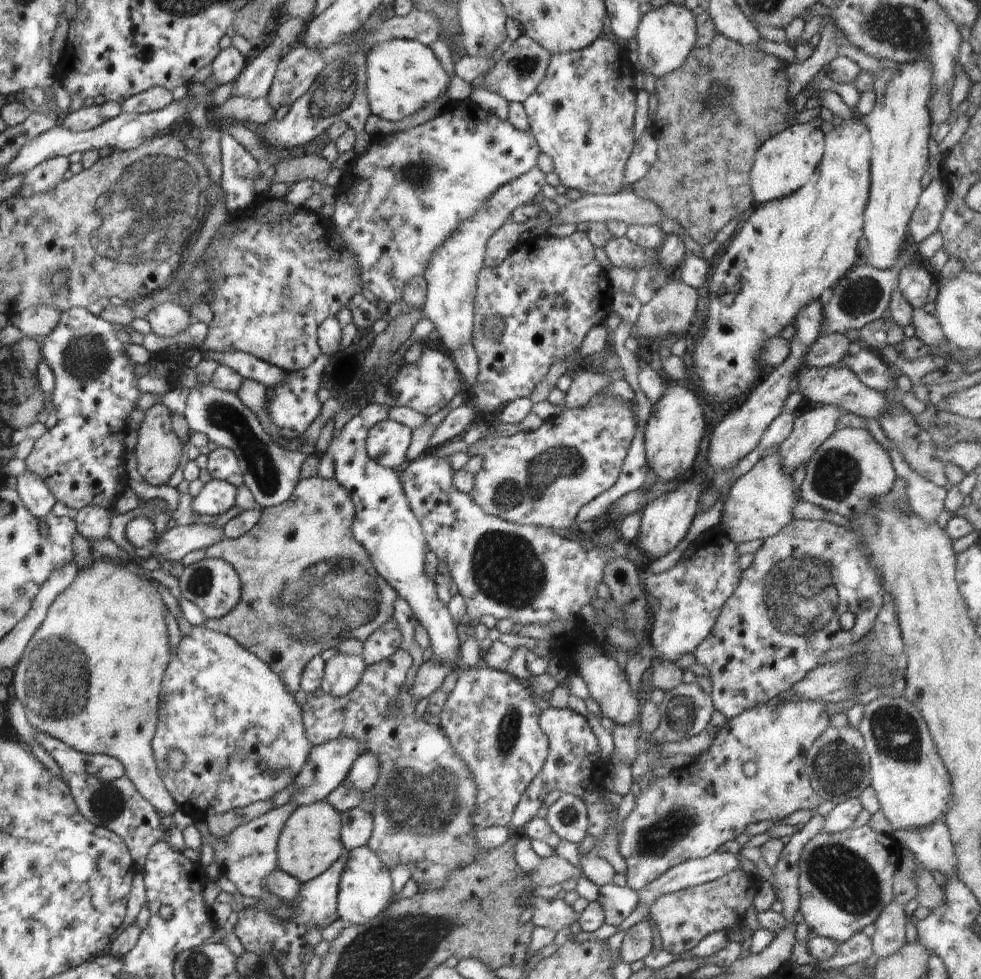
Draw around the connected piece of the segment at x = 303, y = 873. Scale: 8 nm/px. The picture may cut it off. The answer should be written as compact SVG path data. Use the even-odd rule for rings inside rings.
M328 801L296 807L286 819L277 840L277 867L293 876L300 884L322 874L342 856L345 849L340 838L341 813Z

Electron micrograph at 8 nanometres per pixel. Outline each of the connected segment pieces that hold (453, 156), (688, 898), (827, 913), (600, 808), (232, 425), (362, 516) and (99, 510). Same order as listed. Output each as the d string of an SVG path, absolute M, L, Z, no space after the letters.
M470 99L450 103L444 113L424 124L372 139L367 151L359 158L356 156L344 170L335 190L331 217L357 258L361 288L375 294L382 306L402 302L404 285L416 275L423 274L435 248L459 229L460 223L471 219L494 191L536 165L540 152L531 131L514 128L509 120L501 120Z
M740 867L735 868L726 876L713 881L679 890L675 893L666 893L653 902L648 918L656 923L663 948L670 954L690 952L694 946L708 934L717 930L728 931L738 925L740 912L736 910L746 898L750 880Z
M867 824L837 833L820 831L813 836L799 856L799 910L809 930L840 944L874 923L883 908L894 898L892 879L898 865L899 862L891 854L889 841Z
M549 707L540 713L539 723L542 732L547 736L549 751L540 772L531 780L529 787L523 792L520 802L516 805L511 818L512 826L525 827L538 814L546 795L551 790L561 790L585 802L590 823L587 834L592 836L595 844L599 843L607 835L611 824L613 806L610 801L603 799L603 781L611 770L610 764L605 763L600 756L599 744L587 717L576 713L570 707L565 709Z
M201 358L194 366L200 390L196 390L194 386L188 394L186 409L182 415L192 433L202 432L217 446L229 448L234 452L240 465L243 484L248 487L258 506L263 508L282 504L292 496L296 483L301 479L302 464L308 455L274 444L273 438L264 432L257 416L237 394L217 389L211 384L214 371L219 365L214 359Z
M373 401L368 403L342 427L338 435L334 434L326 453L333 457L334 478L348 491L355 506L351 524L354 538L368 551L376 572L392 585L397 596L408 602L413 616L426 629L431 642L432 659L459 668L454 666L459 664L457 625L452 621L448 607L438 598L436 583L424 569L428 550L420 521L410 508L396 471L376 464L367 455L368 431L384 419L388 419L388 408Z
M82 507L75 519L80 534L90 543L92 541L108 537L110 519L115 515L113 510L102 507Z

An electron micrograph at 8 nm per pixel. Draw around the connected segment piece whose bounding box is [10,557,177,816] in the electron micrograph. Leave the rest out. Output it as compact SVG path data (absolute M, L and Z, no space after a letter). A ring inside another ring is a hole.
M118 557L117 559L112 558L111 561L106 558L94 560L94 562L90 563L89 567L79 570L72 584L60 592L54 599L54 602L48 607L44 622L40 624L40 628L36 630L34 636L28 641L18 664L12 668L13 682L10 686L11 696L18 699L23 707L26 707L26 718L36 731L49 734L83 754L108 755L117 758L125 768L125 776L128 777L130 782L135 784L140 796L144 800L147 800L157 810L160 816L164 814L168 816L177 810L177 804L172 798L172 795L166 790L165 784L160 778L153 755L153 746L151 745L155 737L160 713L159 704L161 701L162 677L169 663L171 653L171 640L169 639L168 629L166 628L166 613L168 610L162 601L157 586L152 580L143 575L141 571L137 574L130 572L128 567L126 568L119 563L118 559L123 563L130 563L130 560L126 561Z

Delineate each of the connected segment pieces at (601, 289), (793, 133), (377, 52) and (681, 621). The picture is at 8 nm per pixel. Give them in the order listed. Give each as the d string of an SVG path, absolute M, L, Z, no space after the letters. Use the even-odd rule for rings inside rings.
M574 231L571 235L565 235L564 237L555 237L548 234L539 235L535 238L530 238L526 241L519 242L515 249L498 265L495 267L482 267L482 270L477 276L477 291L474 297L473 304L473 329L471 336L471 343L475 348L479 371L476 380L466 388L467 399L472 402L476 411L488 412L492 414L493 411L498 410L500 406L511 403L513 400L519 398L530 398L532 391L544 380L550 367L559 360L562 360L567 354L574 353L579 350L579 346L582 344L584 337L588 334L588 331L595 326L605 323L606 318L612 311L612 299L615 294L613 290L613 284L607 275L607 269L604 268L598 260L596 260L595 247L590 243L588 234L586 231ZM486 316L502 316L506 323L505 330L497 335L493 335L489 331L489 336L486 338L482 333L482 321Z
M812 123L789 125L786 130L766 139L755 152L749 172L755 204L784 198L802 188L814 174L824 149L825 134L820 127L814 127Z
M394 39L376 45L367 51L366 62L369 109L392 122L408 118L440 98L451 80L434 51L415 40Z
M718 524L694 539L674 568L653 573L649 567L644 573L644 588L656 598L653 628L649 634L654 656L676 663L683 654L693 653L710 634L722 607L740 580L742 570L737 563L736 547Z

